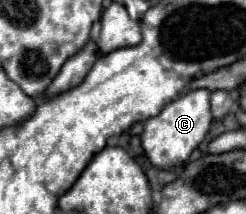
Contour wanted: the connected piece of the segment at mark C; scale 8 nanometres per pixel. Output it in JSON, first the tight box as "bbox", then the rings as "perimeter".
{"bbox":[142,89,212,169],"perimeter":[[[194,89],[188,91],[186,95],[170,101],[156,117],[150,117],[144,123],[144,133],[142,137],[142,149],[148,161],[156,169],[174,169],[174,167],[184,167],[192,155],[192,151],[204,141],[208,129],[212,123],[212,113],[210,113],[210,91],[206,89]]]}

